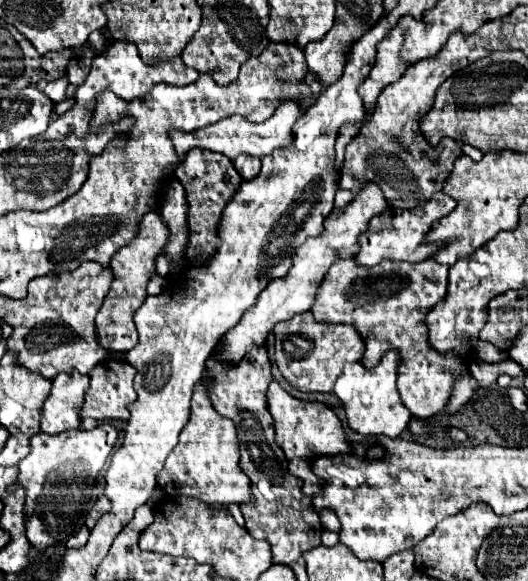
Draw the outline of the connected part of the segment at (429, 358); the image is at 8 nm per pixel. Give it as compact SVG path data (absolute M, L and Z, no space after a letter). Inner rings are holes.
M343 259L343 261L335 261L335 265L331 265L331 269L327 271L327 277L323 279L319 291L317 291L317 299L315 305L311 307L311 313L315 317L315 321L323 321L323 323L349 323L355 325L357 333L363 337L365 341L365 353L361 357L363 365L373 367L377 363L377 359L383 357L383 353L387 353L389 349L395 349L399 353L401 365L399 365L399 393L401 399L405 403L405 407L415 415L415 417L433 417L437 415L453 389L453 383L459 375L469 373L469 365L455 357L453 353L441 355L437 351L433 351L427 345L427 325L425 325L425 315L427 311L437 305L439 301L443 301L443 297L447 295L447 265L439 265L433 259L421 261L421 263L397 263L397 261L381 261L379 265L365 269L361 265L355 263L355 259Z

